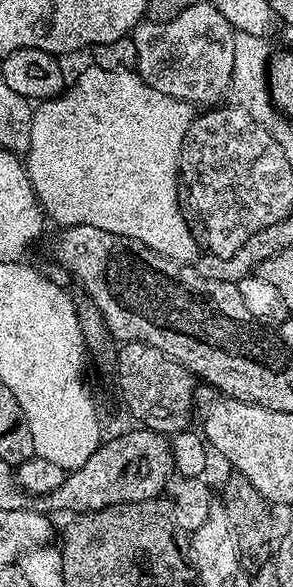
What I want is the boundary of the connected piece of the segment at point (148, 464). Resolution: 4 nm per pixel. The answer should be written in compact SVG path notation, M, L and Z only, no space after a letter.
M134 426L131 432L107 439L84 466L67 471L64 482L52 494L52 501L69 514L99 512L129 498L143 499L148 490L163 488L175 475L171 441L163 433Z

